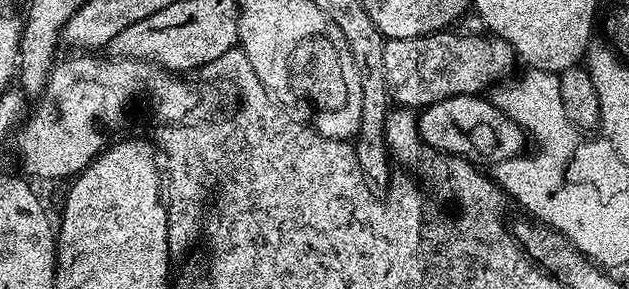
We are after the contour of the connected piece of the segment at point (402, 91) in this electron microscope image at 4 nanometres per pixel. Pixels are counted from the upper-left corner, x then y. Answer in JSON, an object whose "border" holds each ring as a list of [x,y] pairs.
{"border":[[[455,32],[427,34],[424,38],[388,38],[384,41],[383,75],[392,103],[403,108],[422,108],[458,94],[475,96],[487,85],[490,87],[506,79],[511,65],[517,62],[515,51],[500,38],[474,38],[471,34],[451,33]]]}

